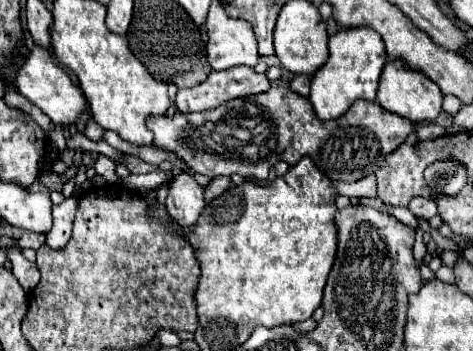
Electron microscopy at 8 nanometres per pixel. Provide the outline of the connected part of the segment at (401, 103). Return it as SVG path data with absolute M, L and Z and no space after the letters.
M392 59L386 63L382 77L380 77L380 85L378 85L378 103L390 111L390 113L398 113L406 119L410 119L412 123L422 123L422 121L434 121L440 111L442 111L442 91L440 87L428 79L426 75L422 75L420 71L410 69L402 59Z

